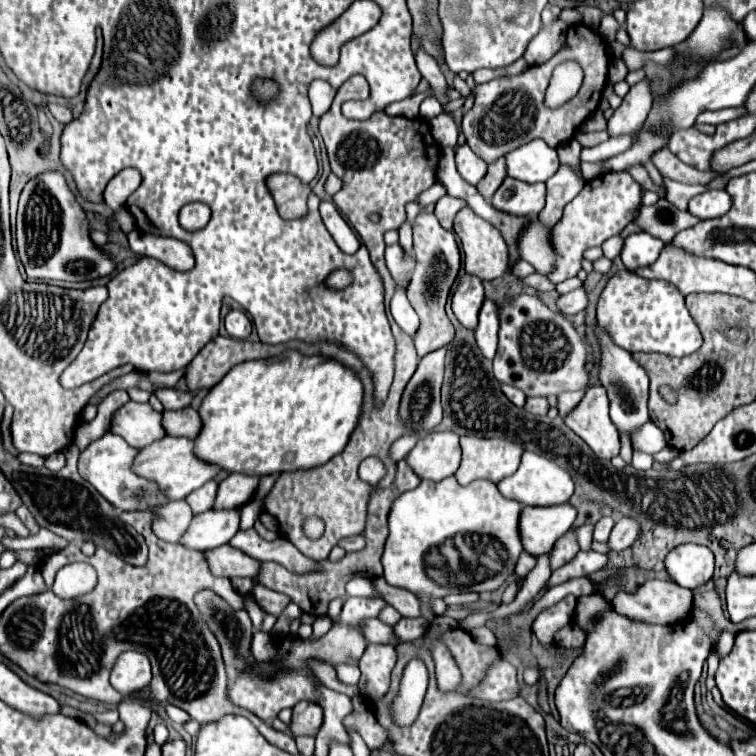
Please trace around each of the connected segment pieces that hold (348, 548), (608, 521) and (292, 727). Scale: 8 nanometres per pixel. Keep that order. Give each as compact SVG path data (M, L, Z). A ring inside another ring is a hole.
M349 536L349 538L339 540L339 546L345 548L345 552L357 552L365 546L365 540L363 540L363 536Z
M611 516L601 518L601 520L595 524L593 540L597 540L597 542L607 542L607 538L609 538L609 534L611 534L611 528L613 528L613 518L611 518Z
M299 702L293 708L293 718L289 724L289 732L297 736L317 736L323 722L323 710L313 702Z

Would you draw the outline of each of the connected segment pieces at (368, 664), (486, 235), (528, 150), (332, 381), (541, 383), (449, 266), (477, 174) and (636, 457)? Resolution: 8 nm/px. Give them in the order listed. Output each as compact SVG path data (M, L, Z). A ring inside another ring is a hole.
M369 644L359 660L359 690L369 700L381 698L389 690L389 674L397 662L395 648L389 644Z
M471 208L459 210L453 232L461 240L461 250L465 254L463 266L467 274L481 280L493 280L507 272L509 256L503 236L499 236L487 220L479 220Z
M531 140L515 148L515 152L507 152L505 164L507 176L529 184L547 182L559 168L555 148L547 146L543 140Z
M287 350L281 358L267 358L243 362L231 368L219 384L215 384L199 406L203 420L201 432L195 442L195 456L207 464L219 466L223 472L241 472L247 476L265 476L307 470L325 464L339 454L361 412L363 384L357 374L327 358L303 356L301 352Z
M519 294L515 298L509 298L499 308L499 320L501 320L499 346L497 346L497 354L493 358L493 374L499 382L511 384L511 386L523 390L525 396L549 396L549 394L557 396L559 392L587 388L589 380L587 380L585 362L587 362L589 346L585 344L585 338L581 334L577 334L577 330L565 320L563 314L551 312L537 296Z
M421 212L413 222L413 252L417 258L417 266L407 290L407 298L415 312L419 314L419 330L413 336L413 344L417 350L417 356L425 356L427 352L447 346L449 340L453 340L455 330L445 314L445 302L449 296L449 288L453 280L457 278L459 266L461 266L461 254L457 248L457 240L453 232L447 232L441 228L439 220L433 212Z
M463 144L463 146L459 146L459 148L455 150L455 164L457 164L457 170L459 170L461 178L463 178L465 182L473 184L473 186L475 186L475 184L485 176L485 172L487 172L487 164L485 164L483 160L479 160L479 156L477 156L467 144Z
M633 452L633 460L631 460L633 468L637 470L649 470L653 466L653 456L647 456L643 452Z

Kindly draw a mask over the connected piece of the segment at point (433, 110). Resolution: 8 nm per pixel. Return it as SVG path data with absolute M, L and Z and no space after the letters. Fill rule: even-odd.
M427 97L420 105L419 113L422 118L430 120L443 111L442 105L434 97Z

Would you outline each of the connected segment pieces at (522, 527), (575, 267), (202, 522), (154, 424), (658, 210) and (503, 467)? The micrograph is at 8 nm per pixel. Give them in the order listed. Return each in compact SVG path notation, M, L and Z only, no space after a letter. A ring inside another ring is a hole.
M571 504L549 508L525 506L519 516L519 538L523 550L531 556L551 552L553 544L573 526L577 510Z
M609 172L589 180L579 196L567 204L563 220L551 230L551 248L555 252L553 270L547 278L557 284L577 276L581 270L583 252L591 246L601 246L607 238L619 234L627 226L627 216L633 216L641 203L642 187L627 172Z
M233 508L233 510L207 510L207 512L201 512L201 514L195 514L189 528L185 530L185 534L181 536L179 544L183 544L185 548L191 548L191 550L213 550L217 548L219 544L227 544L239 530L239 510Z
M133 400L113 414L109 432L121 436L129 446L137 450L165 436L161 414L155 412L149 404L139 404Z
M661 198L653 206L641 206L639 216L635 218L635 224L643 232L647 232L663 242L671 242L675 238L675 234L679 234L681 230L685 230L697 222L699 220L695 216L691 216L689 212L677 210L665 198Z
M461 436L461 450L461 466L455 472L461 486L481 478L497 484L517 470L523 454L519 444L511 444L509 440L477 436Z

